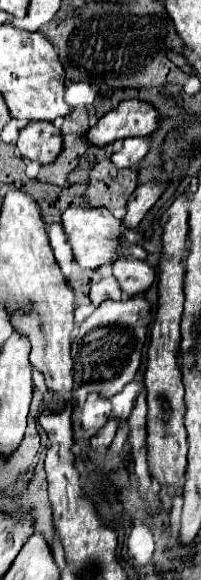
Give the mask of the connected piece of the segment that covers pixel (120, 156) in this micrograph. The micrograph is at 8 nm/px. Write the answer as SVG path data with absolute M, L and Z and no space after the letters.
M130 137L130 139L124 139L124 147L116 151L110 159L120 169L132 167L132 165L138 165L148 151L150 151L150 137Z

